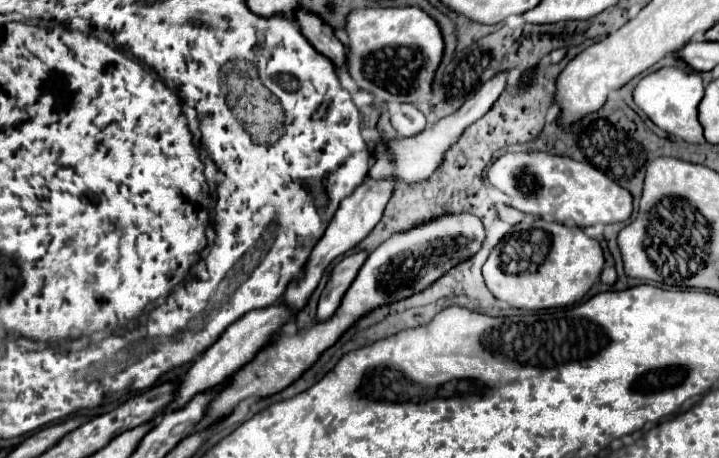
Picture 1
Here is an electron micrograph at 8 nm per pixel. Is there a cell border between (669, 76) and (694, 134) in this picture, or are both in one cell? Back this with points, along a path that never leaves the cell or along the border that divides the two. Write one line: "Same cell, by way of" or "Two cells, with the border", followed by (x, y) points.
Same cell, by way of (684, 107)

